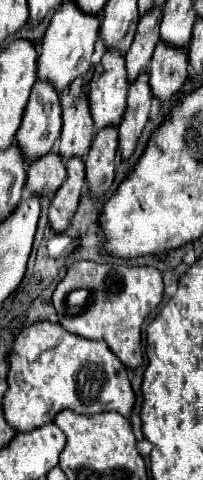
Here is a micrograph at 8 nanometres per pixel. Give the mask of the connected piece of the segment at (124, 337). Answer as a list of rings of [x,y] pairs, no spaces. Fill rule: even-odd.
[[[74,262],[68,266],[66,276],[58,282],[52,302],[58,312],[60,326],[72,334],[90,340],[104,340],[108,348],[120,358],[126,368],[138,368],[142,364],[142,322],[160,304],[164,292],[162,274],[152,266],[124,266],[124,264],[96,264],[96,262]],[[76,290],[88,290],[86,308],[80,314],[68,314],[66,296]]]

